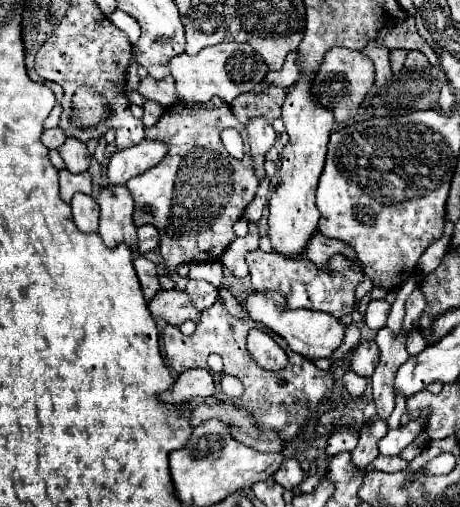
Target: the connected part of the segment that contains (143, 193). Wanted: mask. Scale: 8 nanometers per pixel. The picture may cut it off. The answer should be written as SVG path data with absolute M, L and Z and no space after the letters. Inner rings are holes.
M211 99L207 105L177 101L165 109L153 127L145 129L145 139L165 141L169 151L157 167L131 179L127 189L135 201L135 225L151 223L159 229L159 251L169 271L175 271L181 263L217 261L235 239L235 221L257 193L259 183L251 173L251 155L245 151L243 161L227 155L219 139L225 127L237 129L247 139L247 127L235 119L231 107L223 99Z

